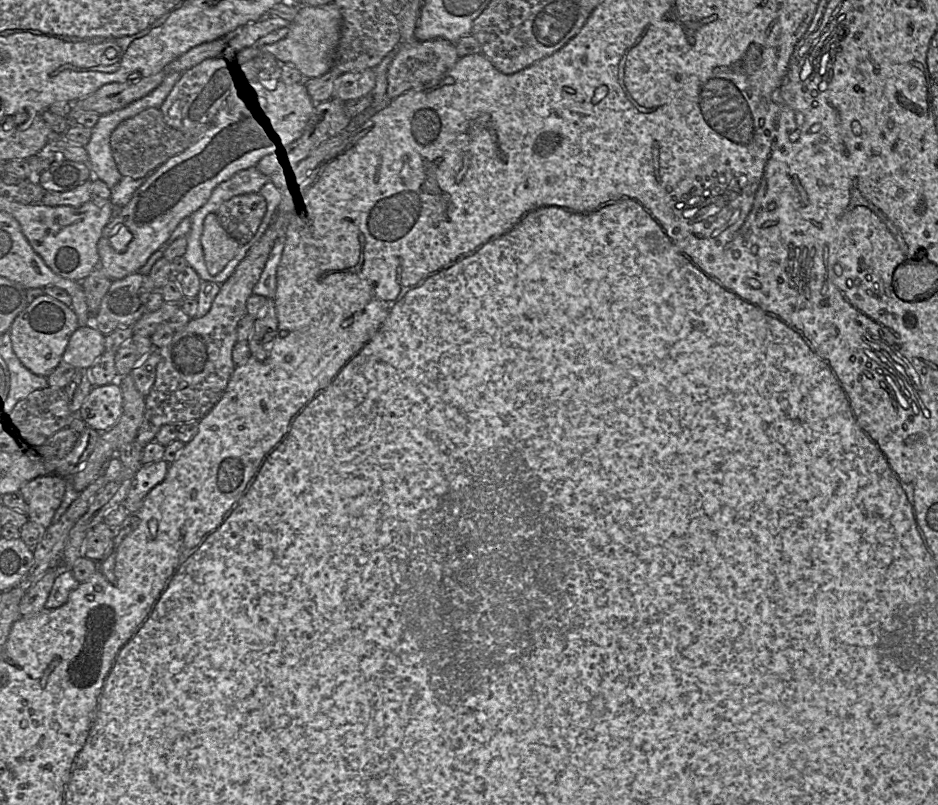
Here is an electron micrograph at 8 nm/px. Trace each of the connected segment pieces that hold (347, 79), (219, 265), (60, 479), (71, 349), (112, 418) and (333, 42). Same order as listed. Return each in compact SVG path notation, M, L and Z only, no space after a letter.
M374 69L340 74L334 82L333 98L346 102L370 95L375 82Z
M215 213L208 214L204 220L201 244L211 275L218 274L233 259L240 247L219 224Z
M43 474L26 482L19 490L26 505L28 520L47 528L52 523L52 517L60 506L66 492L65 474Z
M94 325L80 326L71 336L62 361L75 368L90 369L105 351L105 334Z
M118 381L95 386L79 410L87 426L99 432L105 432L114 427L122 413L123 395Z
M334 2L322 6L299 6L294 20L288 25L287 35L272 44L252 45L238 54L238 62L255 60L263 54L272 54L278 64L291 64L304 79L320 77L333 66L335 52L340 38L342 16Z

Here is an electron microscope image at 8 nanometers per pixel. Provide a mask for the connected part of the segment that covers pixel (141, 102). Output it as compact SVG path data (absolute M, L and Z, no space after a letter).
M175 72L167 74L163 82L145 97L132 102L123 109L99 116L96 125L92 128L90 141L87 143L87 152L90 159L89 163L94 178L104 181L111 189L121 180L123 176L117 168L110 144L112 132L122 121L134 117L148 108L159 108L180 79L182 73L183 72Z

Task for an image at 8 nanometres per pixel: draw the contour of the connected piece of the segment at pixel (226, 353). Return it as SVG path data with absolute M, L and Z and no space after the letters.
M277 212L274 215L267 230L259 241L246 253L230 278L224 284L220 284L220 291L209 312L203 317L190 320L183 329L175 332L168 345L159 348L161 360L157 366L156 381L146 397L144 420L136 436L136 441L142 446L146 446L149 442L155 440L157 433L164 425L172 423L182 424L189 421L200 422L200 420L220 401L237 367L232 357L233 348L237 342L237 325L241 318L247 314L247 299L253 294L253 287L259 280L274 243L282 237L285 232L290 215L291 213L289 212Z

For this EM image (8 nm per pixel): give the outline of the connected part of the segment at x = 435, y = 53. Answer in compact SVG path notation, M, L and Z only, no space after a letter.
M443 38L401 41L387 70L387 96L390 100L444 74L459 59L455 44Z

